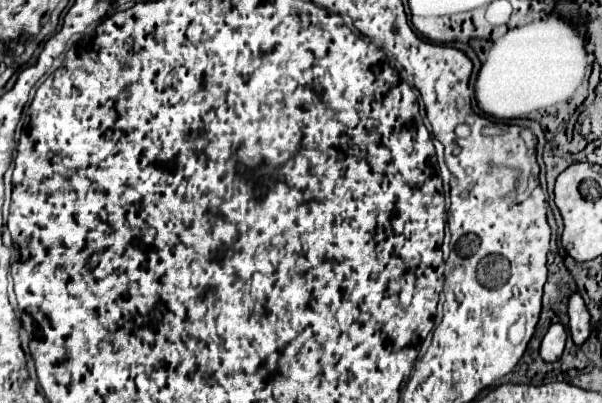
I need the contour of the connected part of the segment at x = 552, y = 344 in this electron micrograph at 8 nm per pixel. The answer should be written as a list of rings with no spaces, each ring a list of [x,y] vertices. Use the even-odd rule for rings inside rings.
[[[552,324],[546,332],[546,336],[542,338],[540,344],[540,356],[546,362],[556,362],[562,356],[564,350],[564,342],[566,342],[566,330],[562,324]]]

